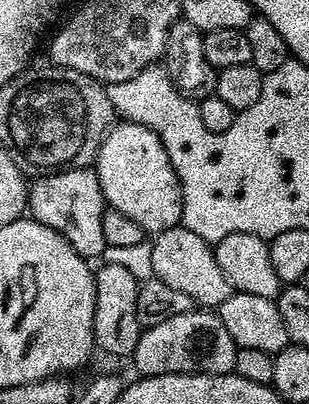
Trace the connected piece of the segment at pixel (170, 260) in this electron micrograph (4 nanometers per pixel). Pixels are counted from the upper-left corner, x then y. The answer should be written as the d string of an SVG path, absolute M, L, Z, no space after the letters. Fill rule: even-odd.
M178 225L156 232L152 236L151 244L152 278L163 281L163 285L171 285L171 289L187 293L187 297L191 297L198 308L216 309L233 294L233 286L223 275L223 269L219 269L219 261L215 257L213 247L203 241L199 233L191 233L191 229Z

